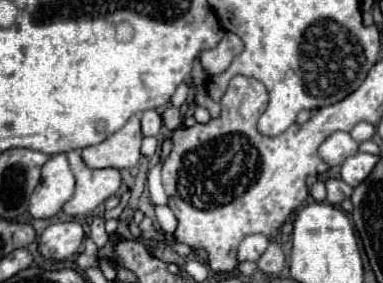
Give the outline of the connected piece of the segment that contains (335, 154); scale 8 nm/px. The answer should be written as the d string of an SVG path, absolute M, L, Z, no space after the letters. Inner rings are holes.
M337 131L331 137L327 137L321 145L319 145L319 155L325 163L329 163L331 167L341 165L347 157L355 155L359 151L357 141L345 133L345 131Z

